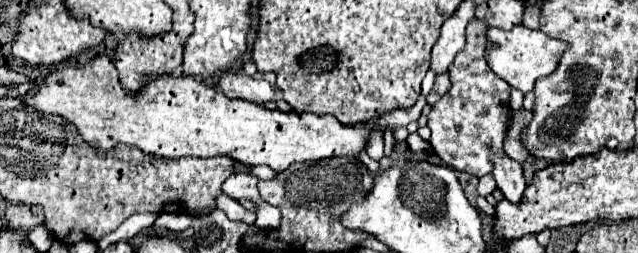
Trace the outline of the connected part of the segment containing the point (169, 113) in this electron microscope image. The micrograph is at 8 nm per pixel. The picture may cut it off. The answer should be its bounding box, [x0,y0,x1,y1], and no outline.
[22,54,426,172]

